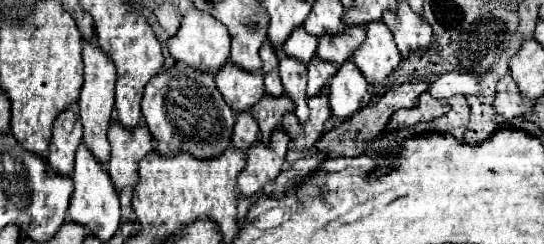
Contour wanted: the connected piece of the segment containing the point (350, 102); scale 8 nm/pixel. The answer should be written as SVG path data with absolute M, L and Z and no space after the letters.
M345 62L331 78L329 104L335 116L353 116L357 110L371 104L369 84L353 62Z

